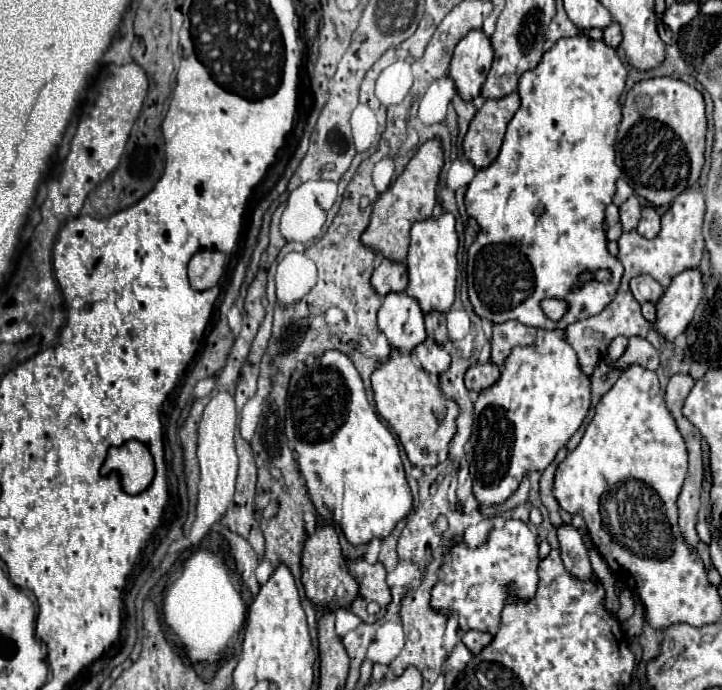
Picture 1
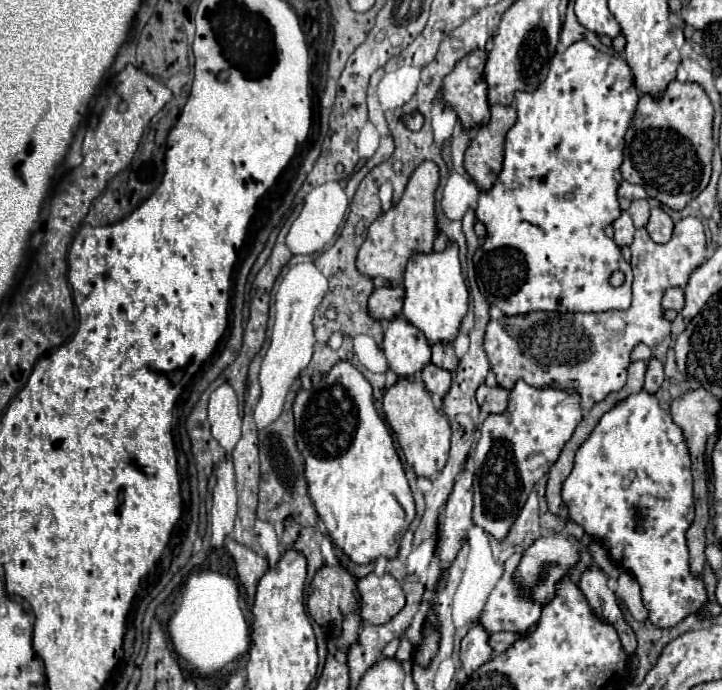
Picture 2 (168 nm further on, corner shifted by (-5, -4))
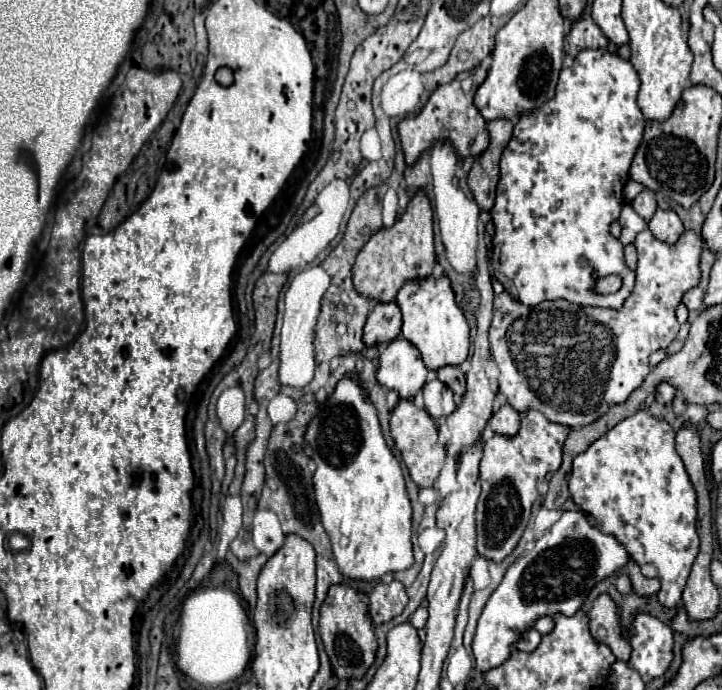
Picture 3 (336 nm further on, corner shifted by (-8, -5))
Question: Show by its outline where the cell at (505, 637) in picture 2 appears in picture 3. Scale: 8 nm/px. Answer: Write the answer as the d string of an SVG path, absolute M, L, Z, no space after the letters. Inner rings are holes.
M531 628L529 632L525 632L523 636L521 636L521 640L517 642L517 650L523 650L523 652L533 652L537 646L539 646L539 642L541 642L541 634L535 630L535 628Z

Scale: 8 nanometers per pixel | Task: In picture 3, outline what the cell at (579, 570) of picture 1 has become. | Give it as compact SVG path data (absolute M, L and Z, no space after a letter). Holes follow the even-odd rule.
M601 594L593 602L593 608L589 612L589 630L597 642L603 642L611 648L617 660L623 660L623 662L629 660L631 646L623 638L623 628L619 624L617 606L607 594Z

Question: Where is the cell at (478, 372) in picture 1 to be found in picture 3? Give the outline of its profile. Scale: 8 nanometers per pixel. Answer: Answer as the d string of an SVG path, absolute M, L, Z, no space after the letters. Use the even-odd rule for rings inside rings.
M509 404L501 406L499 412L493 414L493 418L489 420L489 426L495 434L503 434L507 438L513 438L517 432L519 432L519 412L513 410Z

